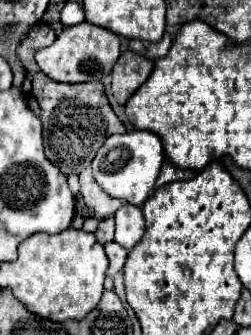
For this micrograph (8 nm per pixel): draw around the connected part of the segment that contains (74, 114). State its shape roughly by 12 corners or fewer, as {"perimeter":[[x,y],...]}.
{"perimeter":[[40,21],[20,41],[22,93],[44,149],[80,175],[126,133],[100,81],[56,83],[34,53],[56,39]]}

